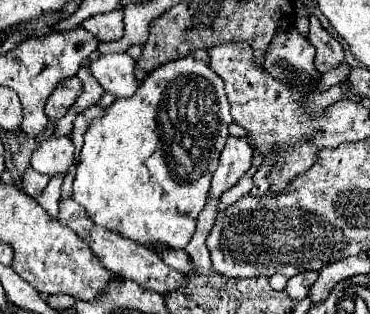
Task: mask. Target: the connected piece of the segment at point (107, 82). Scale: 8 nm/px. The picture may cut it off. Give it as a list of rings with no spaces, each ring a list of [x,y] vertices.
[[[106,54],[96,58],[90,68],[106,92],[118,98],[130,98],[140,86],[134,76],[134,64],[136,62],[128,54]]]

